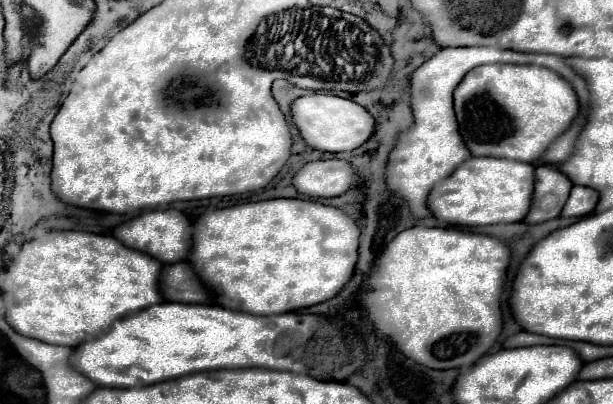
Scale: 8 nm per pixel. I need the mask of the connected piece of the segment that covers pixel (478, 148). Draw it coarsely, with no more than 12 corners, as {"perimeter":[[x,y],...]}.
{"perimeter":[[482,65],[454,91],[474,157],[534,163],[578,113],[534,65]]}

